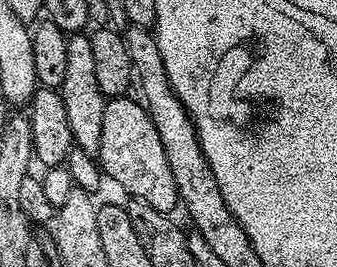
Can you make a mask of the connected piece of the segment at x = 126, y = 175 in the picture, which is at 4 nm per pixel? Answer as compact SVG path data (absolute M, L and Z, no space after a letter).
M136 97L110 98L103 108L103 136L96 157L104 177L118 182L129 198L138 198L151 208L167 215L178 209L179 199L175 188L175 176L171 176L171 164L167 164L167 152L163 152L163 140L155 132L155 124L149 111Z

